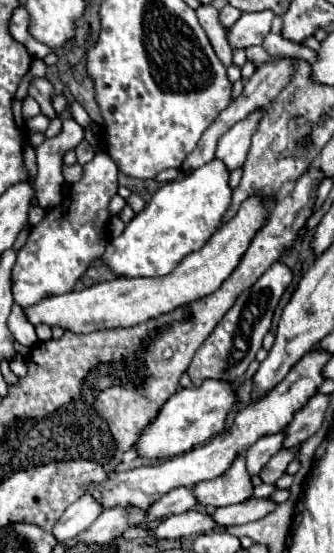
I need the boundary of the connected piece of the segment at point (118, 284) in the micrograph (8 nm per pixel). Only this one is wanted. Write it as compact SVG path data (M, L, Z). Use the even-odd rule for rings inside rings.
M253 194L241 204L241 210L209 238L209 242L201 250L191 252L187 258L183 258L183 262L171 274L155 276L155 278L131 278L131 280L115 278L111 282L101 282L79 292L67 292L61 296L43 298L43 302L23 308L23 312L33 326L37 324L47 324L49 328L59 326L75 334L87 334L103 328L135 326L147 322L151 318L167 314L183 304L195 302L215 292L221 286L221 282L237 268L255 232L267 222L267 216L269 216L269 204L263 202L259 194Z

